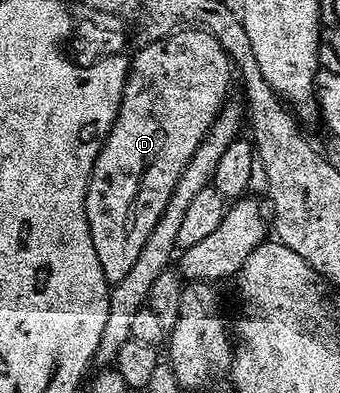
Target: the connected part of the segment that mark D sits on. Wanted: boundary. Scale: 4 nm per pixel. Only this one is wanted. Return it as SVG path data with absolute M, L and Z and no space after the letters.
M183 27L162 41L151 41L143 44L141 48L142 50L130 61L130 74L126 77L126 86L122 92L122 102L118 108L114 126L110 128L110 133L106 137L105 143L102 144L102 150L99 151L96 163L92 167L92 175L86 192L86 214L92 235L92 247L96 247L96 259L100 259L100 267L104 271L107 282L110 283L124 279L124 275L128 275L128 271L132 271L132 265L139 258L140 251L144 251L144 243L148 243L148 235L152 235L152 227L156 227L156 221L162 217L164 207L168 207L168 199L172 195L188 159L192 159L196 147L200 147L200 143L206 132L212 127L216 115L226 104L228 100L226 92L230 89L230 73L232 77L230 54L223 51L220 43L207 29Z

